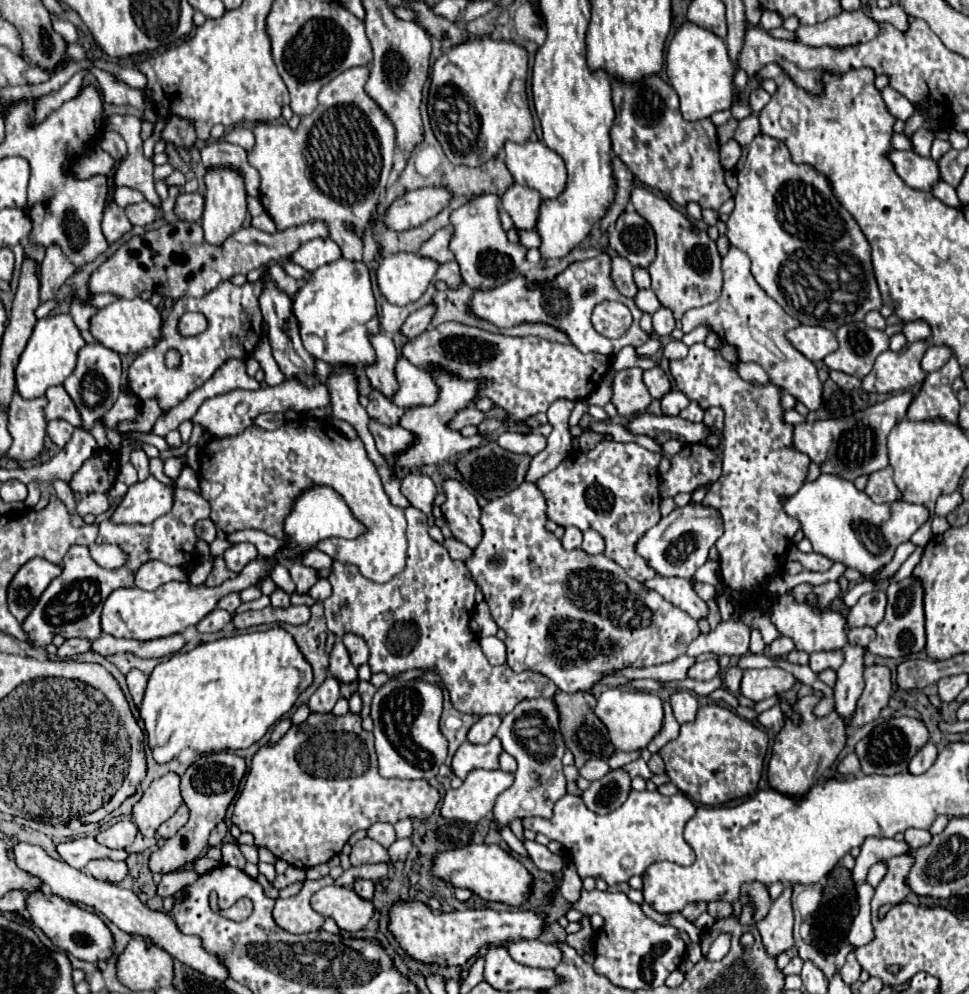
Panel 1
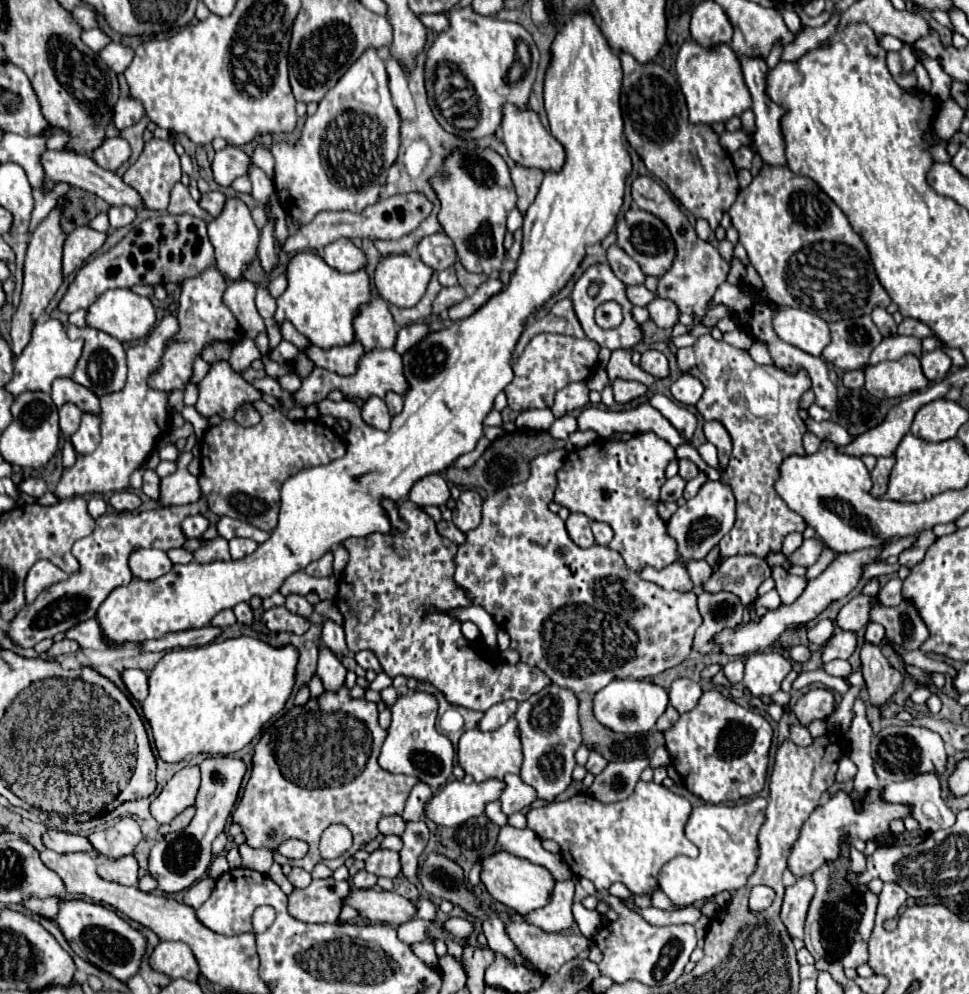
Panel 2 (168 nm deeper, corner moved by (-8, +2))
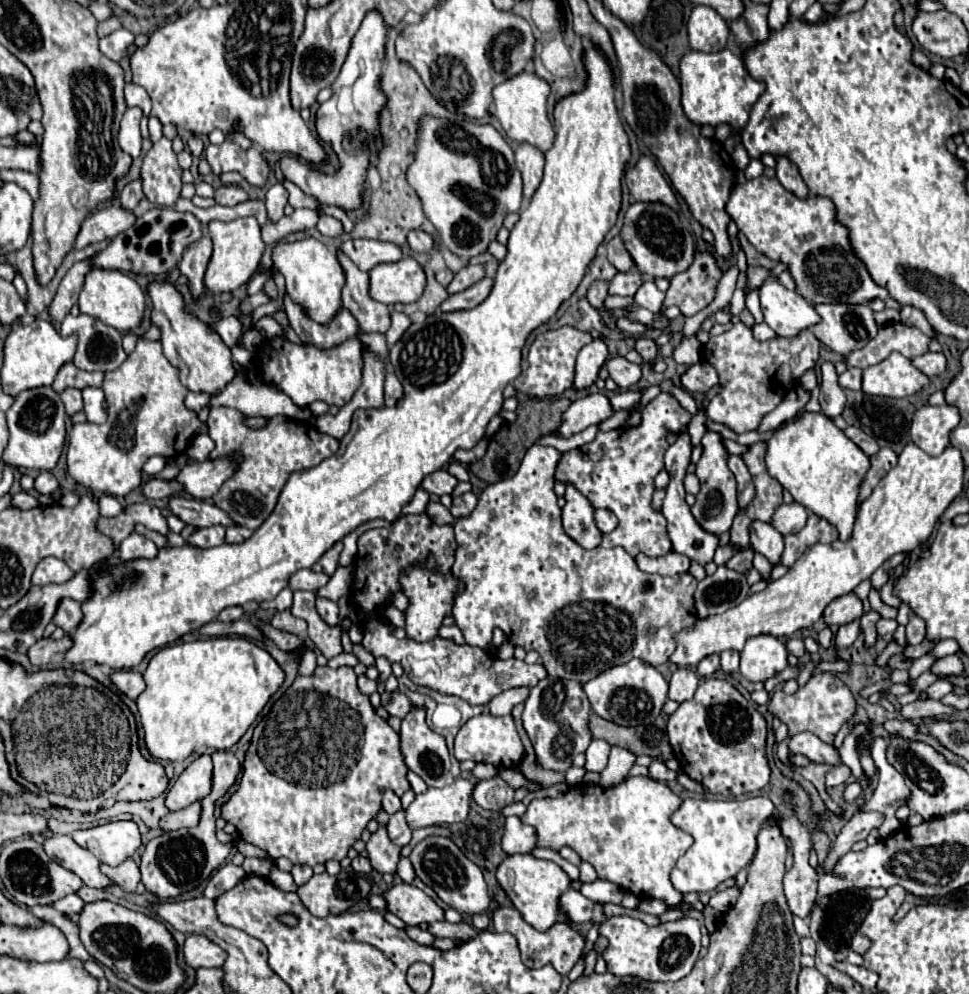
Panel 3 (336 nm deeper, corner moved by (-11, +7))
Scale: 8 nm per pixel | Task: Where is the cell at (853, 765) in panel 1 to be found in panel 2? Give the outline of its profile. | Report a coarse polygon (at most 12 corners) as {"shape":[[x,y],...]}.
{"shape":[[844,756],[838,762],[836,782],[848,782],[856,774],[856,764]]}

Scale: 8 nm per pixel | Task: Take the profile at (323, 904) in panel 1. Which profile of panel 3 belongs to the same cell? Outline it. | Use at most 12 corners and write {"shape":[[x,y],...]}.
{"shape":[[391,885],[387,911],[407,925],[443,921],[443,909],[413,885]]}

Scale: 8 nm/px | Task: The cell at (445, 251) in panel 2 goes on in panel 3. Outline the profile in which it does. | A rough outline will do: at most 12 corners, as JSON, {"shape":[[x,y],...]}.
{"shape":[[411,231],[407,243],[417,253],[429,253],[435,239],[425,231]]}

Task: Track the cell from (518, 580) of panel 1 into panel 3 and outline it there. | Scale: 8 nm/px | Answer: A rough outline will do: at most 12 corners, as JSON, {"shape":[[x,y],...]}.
{"shape":[[555,447],[457,519],[453,617],[551,677],[669,661],[691,573],[577,545]]}

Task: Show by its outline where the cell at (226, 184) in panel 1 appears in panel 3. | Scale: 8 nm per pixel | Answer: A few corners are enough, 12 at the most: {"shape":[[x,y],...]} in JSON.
{"shape":[[255,217],[213,221],[205,287],[235,291],[265,251]]}

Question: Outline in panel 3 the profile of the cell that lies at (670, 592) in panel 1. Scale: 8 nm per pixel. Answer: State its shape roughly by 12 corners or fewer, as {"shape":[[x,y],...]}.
{"shape":[[639,555],[637,567],[645,573],[675,577],[689,571],[689,557]]}

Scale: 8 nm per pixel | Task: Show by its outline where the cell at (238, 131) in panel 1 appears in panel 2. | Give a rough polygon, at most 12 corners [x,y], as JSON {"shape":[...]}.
{"shape":[[264,146],[254,150],[252,162],[274,180],[274,158]]}

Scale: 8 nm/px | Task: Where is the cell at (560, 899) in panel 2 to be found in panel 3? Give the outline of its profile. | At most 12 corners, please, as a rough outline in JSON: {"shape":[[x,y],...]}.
{"shape":[[567,889],[559,911],[571,923],[603,923],[601,903]]}

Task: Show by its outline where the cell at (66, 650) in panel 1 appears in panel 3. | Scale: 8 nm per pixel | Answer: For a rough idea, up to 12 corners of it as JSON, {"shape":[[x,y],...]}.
{"shape":[[69,635],[63,639],[39,639],[29,649],[33,665],[43,667],[53,657],[73,647]]}

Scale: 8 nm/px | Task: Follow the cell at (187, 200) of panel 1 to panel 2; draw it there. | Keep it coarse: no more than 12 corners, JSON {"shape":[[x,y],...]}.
{"shape":[[222,192],[202,194],[200,206],[216,216],[224,208]]}

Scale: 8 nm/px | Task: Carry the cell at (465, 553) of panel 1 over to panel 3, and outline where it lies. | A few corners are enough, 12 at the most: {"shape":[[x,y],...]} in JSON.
{"shape":[[441,503],[425,511],[437,525],[455,525],[455,517]]}

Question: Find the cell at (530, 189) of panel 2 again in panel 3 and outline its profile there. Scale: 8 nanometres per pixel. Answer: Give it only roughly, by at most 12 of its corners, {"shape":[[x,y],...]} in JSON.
{"shape":[[515,145],[523,197],[531,199],[543,179],[545,155]]}

